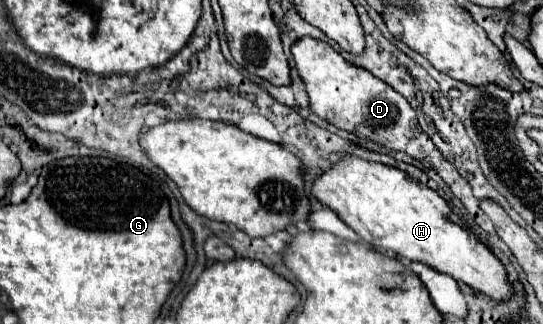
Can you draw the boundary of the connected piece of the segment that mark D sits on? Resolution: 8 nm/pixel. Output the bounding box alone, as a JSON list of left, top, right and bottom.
[292,37,496,233]

